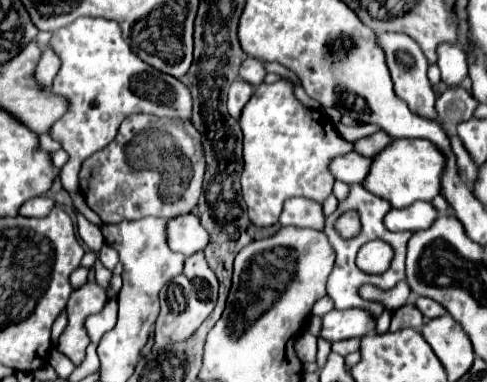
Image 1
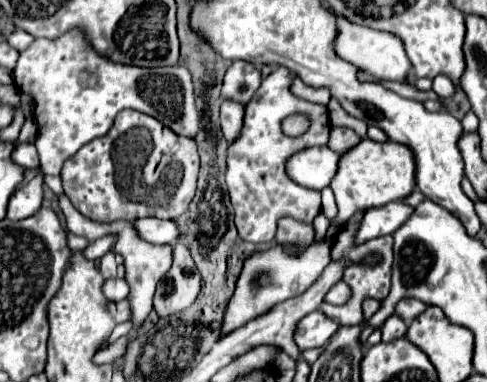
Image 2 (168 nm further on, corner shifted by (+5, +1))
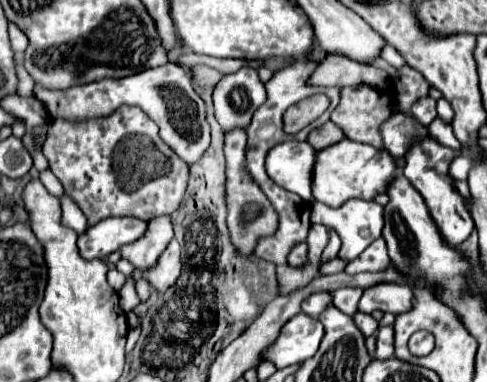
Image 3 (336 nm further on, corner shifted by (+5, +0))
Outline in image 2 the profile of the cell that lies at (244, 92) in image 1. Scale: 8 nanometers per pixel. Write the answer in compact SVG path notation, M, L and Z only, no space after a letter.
M224 100L222 110L220 110L220 126L222 134L226 136L228 142L232 142L242 128L242 116L244 116L244 106L234 104L234 100Z

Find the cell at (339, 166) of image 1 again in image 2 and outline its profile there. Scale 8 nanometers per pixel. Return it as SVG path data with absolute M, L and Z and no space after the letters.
M326 146L306 148L288 160L286 172L294 182L306 188L322 190L330 184L334 172L338 172L338 160L340 154Z

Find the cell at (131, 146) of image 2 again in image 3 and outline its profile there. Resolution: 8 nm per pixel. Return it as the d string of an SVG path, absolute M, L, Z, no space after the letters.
M120 105L114 115L72 123L66 119L54 119L48 123L48 137L42 147L52 173L62 181L64 191L72 197L82 213L88 217L88 225L96 225L106 217L138 217L150 221L156 215L170 215L180 207L180 201L188 183L188 167L180 161L172 149L160 139L158 125L138 107Z

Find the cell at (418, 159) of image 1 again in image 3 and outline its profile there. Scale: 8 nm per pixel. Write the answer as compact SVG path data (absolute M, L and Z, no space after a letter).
M342 139L322 151L314 163L314 199L328 207L338 207L348 199L374 199L378 193L386 193L386 185L396 175L396 161L390 153L374 149L366 143Z

